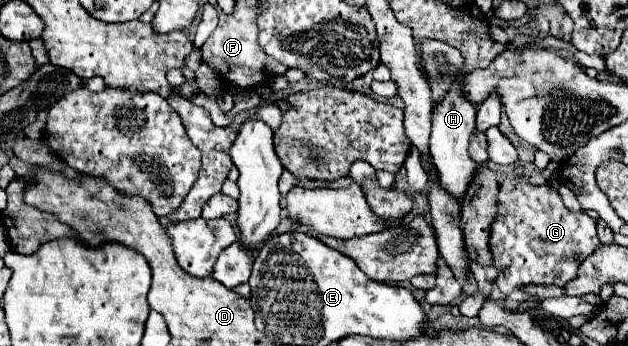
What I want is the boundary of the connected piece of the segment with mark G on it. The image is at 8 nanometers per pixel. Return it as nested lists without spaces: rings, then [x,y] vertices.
[[[507,176],[501,182],[499,190],[499,212],[491,226],[491,238],[489,246],[493,252],[493,264],[505,268],[503,274],[497,276],[499,290],[507,296],[515,286],[521,284],[555,284],[565,286],[569,280],[577,276],[577,268],[585,260],[585,256],[591,256],[597,246],[601,244],[597,238],[597,222],[587,212],[571,212],[563,206],[561,196],[547,184],[533,186],[527,178],[513,178]]]

